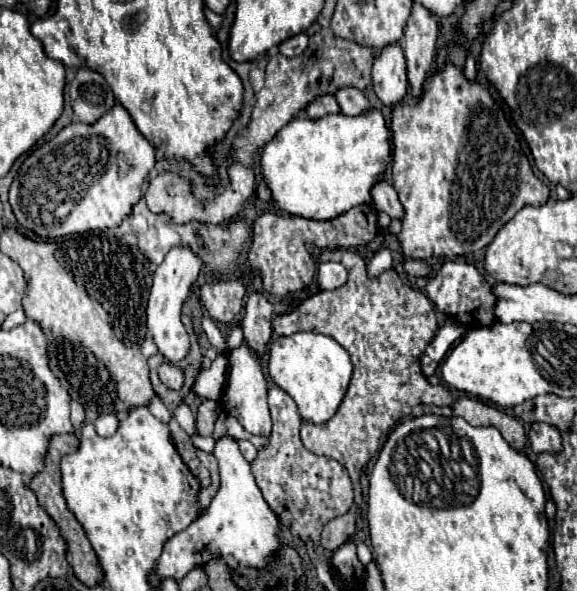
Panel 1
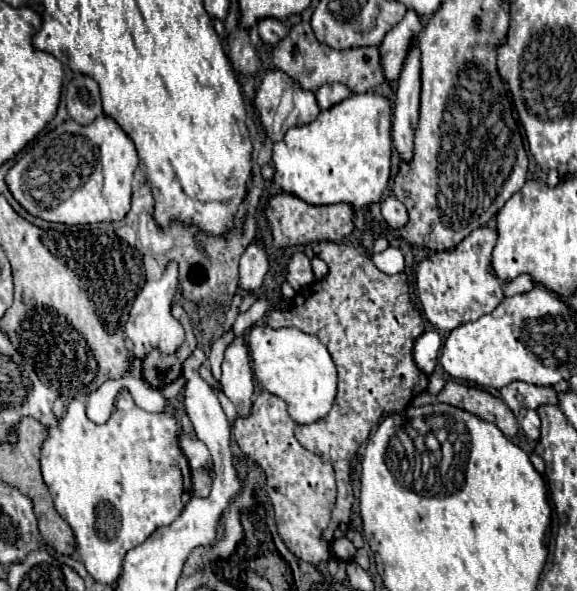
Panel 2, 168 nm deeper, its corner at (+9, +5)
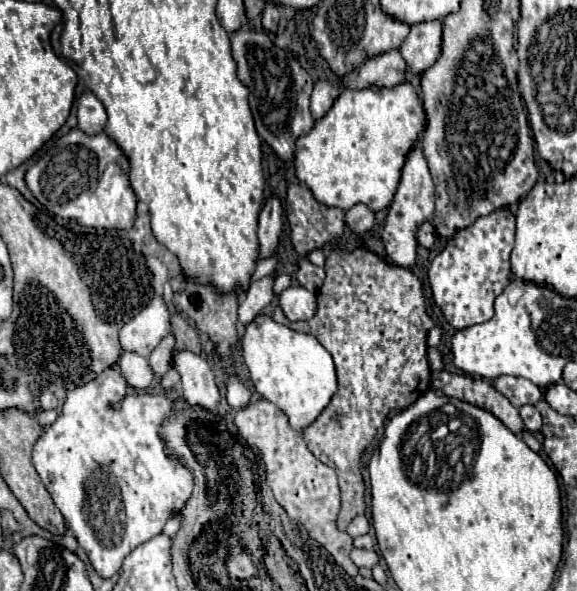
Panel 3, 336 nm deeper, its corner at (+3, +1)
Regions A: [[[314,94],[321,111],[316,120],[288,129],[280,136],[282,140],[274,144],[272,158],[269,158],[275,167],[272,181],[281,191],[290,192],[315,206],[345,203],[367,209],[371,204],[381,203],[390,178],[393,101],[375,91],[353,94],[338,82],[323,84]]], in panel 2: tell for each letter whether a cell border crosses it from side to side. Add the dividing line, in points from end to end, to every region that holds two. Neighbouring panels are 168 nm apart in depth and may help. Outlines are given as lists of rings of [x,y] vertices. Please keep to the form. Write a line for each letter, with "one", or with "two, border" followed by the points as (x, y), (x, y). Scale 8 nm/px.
A: two, border (352, 94), (336, 103), (321, 111)

